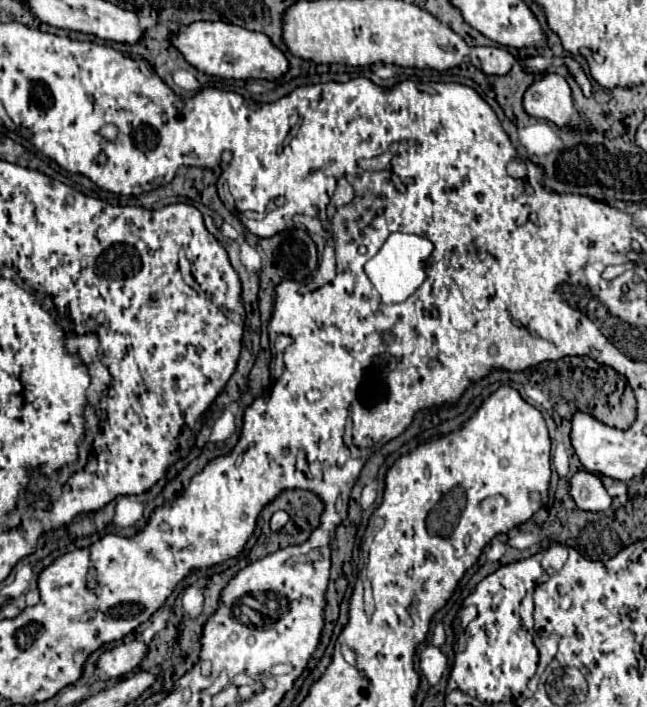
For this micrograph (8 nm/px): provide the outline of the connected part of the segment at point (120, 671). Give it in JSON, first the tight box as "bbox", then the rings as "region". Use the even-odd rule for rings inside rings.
{"bbox":[97,640,149,680],"region":[[[133,640],[129,644],[121,644],[105,654],[101,654],[97,662],[97,674],[103,680],[121,678],[135,670],[141,660],[149,654],[149,644],[145,640]]]}

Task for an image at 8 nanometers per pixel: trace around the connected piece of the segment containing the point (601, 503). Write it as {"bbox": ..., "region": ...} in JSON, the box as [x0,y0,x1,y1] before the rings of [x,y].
{"bbox":[571,470,613,512],"region":[[[581,470],[571,478],[571,496],[581,510],[591,512],[603,512],[613,502],[601,478],[587,470]]]}

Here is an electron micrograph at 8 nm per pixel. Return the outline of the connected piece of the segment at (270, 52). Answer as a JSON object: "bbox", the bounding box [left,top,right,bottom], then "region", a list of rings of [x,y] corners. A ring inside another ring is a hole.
{"bbox":[173,22,289,80],"region":[[[225,22],[191,24],[173,38],[173,46],[181,50],[185,60],[209,76],[235,78],[235,80],[281,80],[289,70],[285,54],[265,34],[243,30],[241,26],[227,26]]]}

